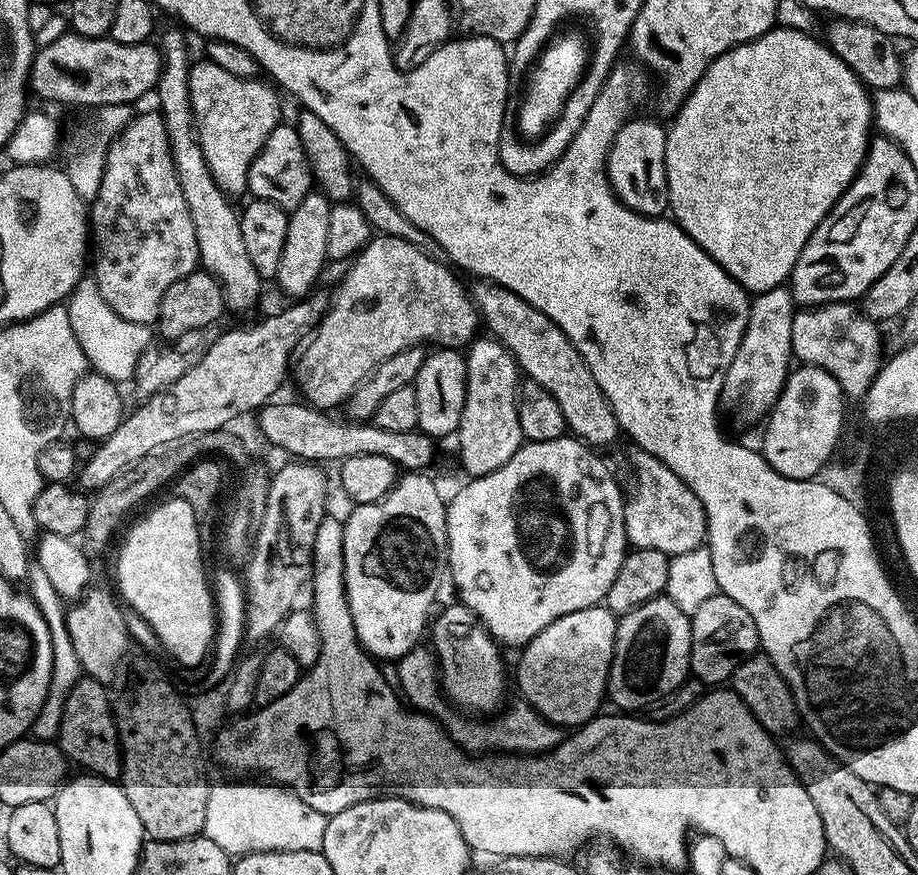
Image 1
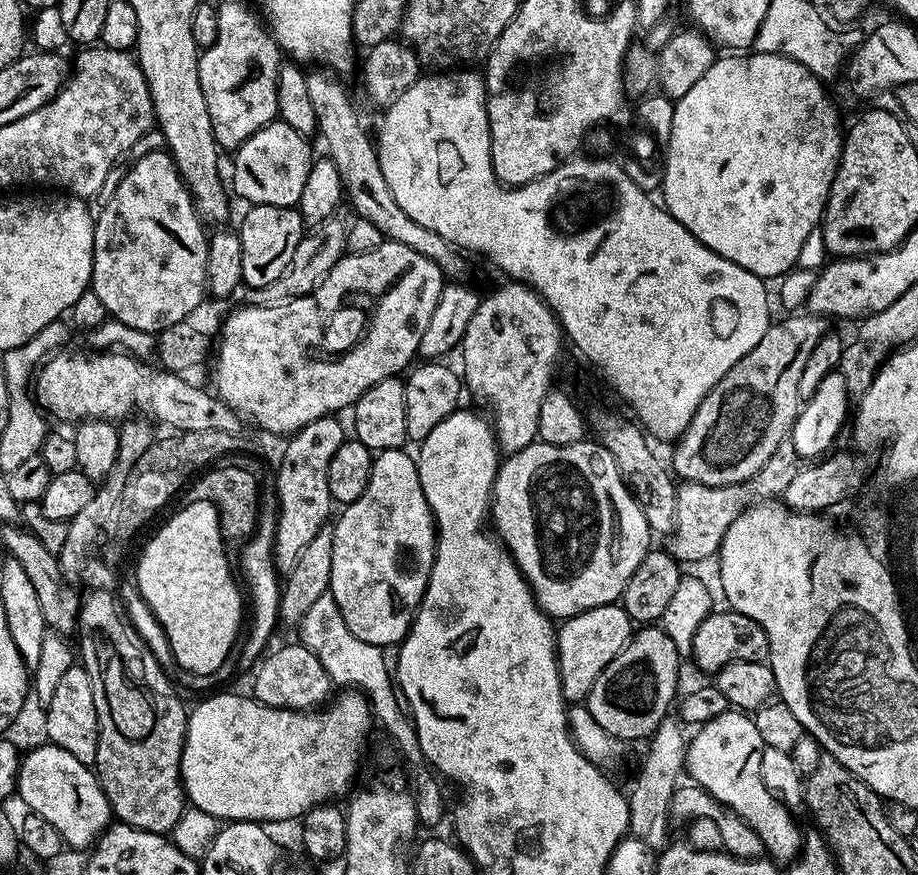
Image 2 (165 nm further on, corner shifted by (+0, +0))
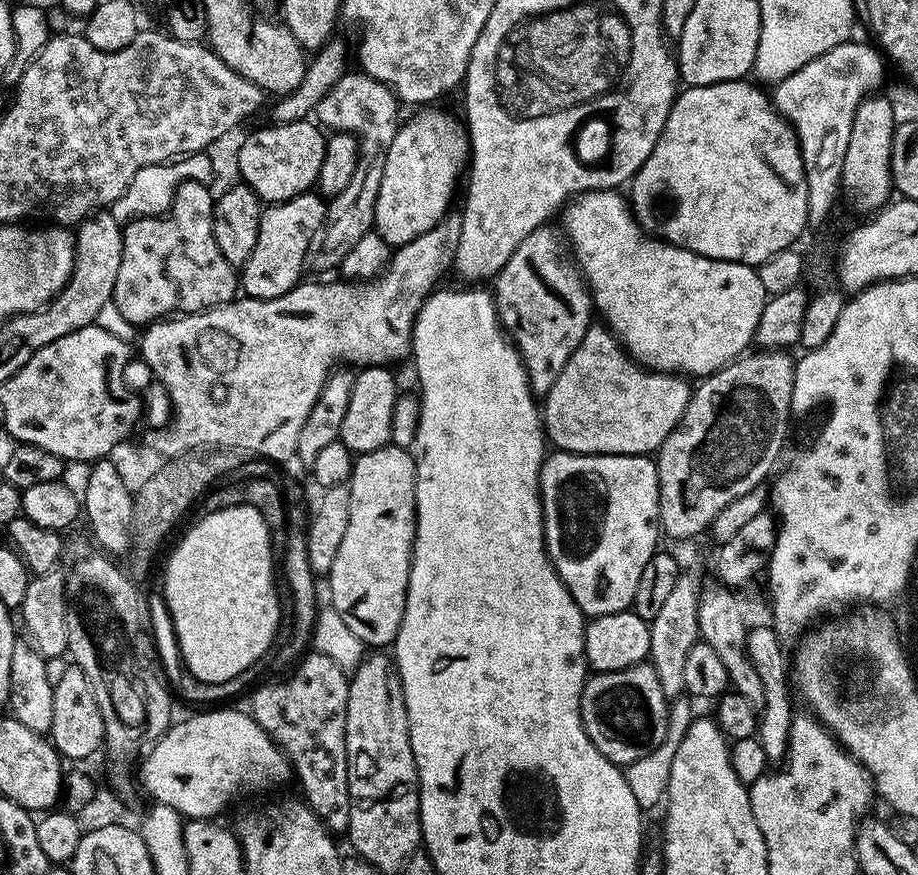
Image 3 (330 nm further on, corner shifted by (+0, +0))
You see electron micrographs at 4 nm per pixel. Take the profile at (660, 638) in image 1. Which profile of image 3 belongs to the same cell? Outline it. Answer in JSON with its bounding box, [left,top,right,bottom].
[580,663,670,766]

